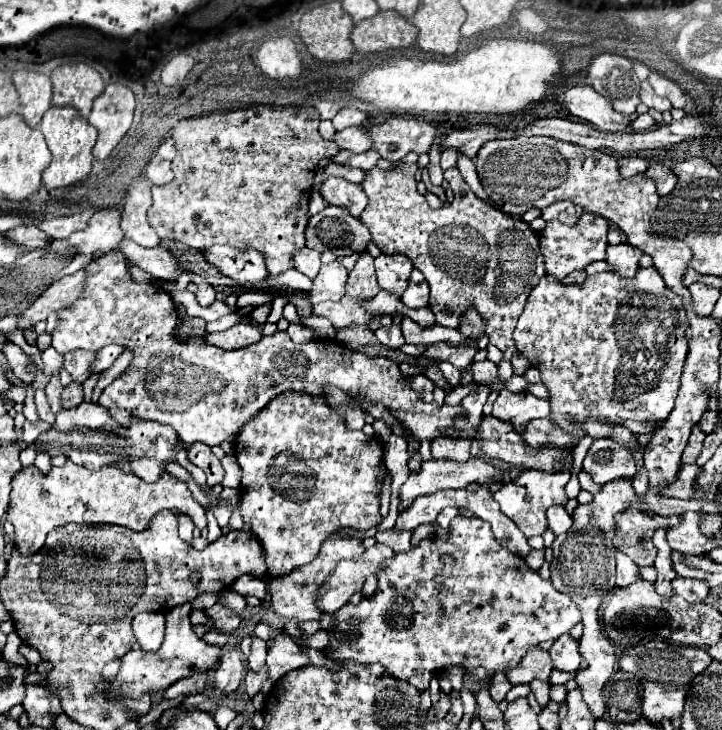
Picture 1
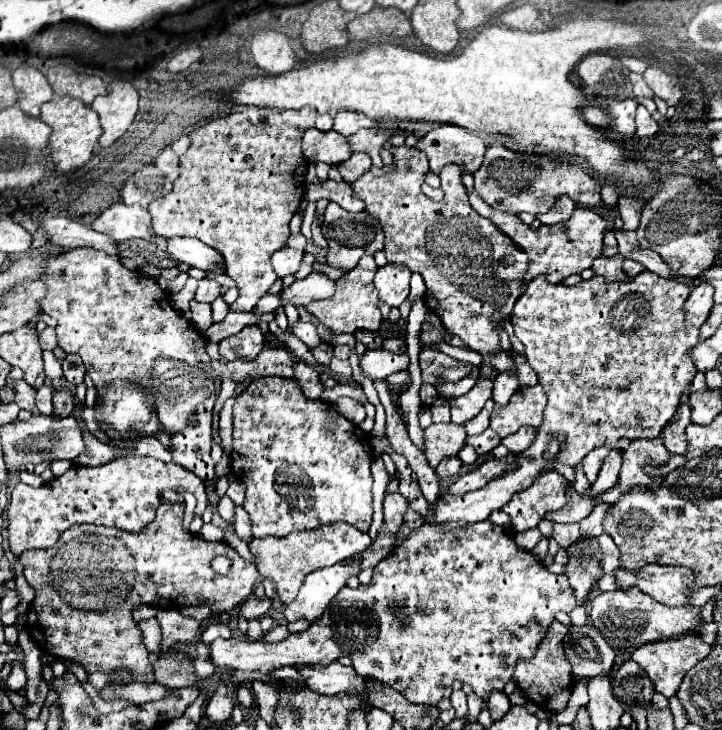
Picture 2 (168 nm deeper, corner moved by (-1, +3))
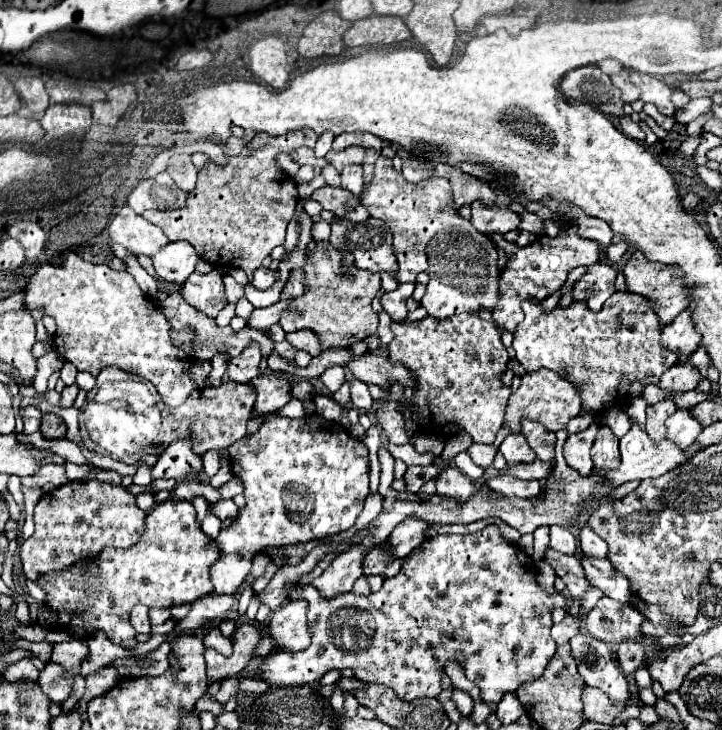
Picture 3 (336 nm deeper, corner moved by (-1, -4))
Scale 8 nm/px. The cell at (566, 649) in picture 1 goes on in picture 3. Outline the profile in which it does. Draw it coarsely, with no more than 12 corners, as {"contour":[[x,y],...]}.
{"contour":[[571,639],[583,681],[621,711],[631,697],[627,673],[607,643]]}

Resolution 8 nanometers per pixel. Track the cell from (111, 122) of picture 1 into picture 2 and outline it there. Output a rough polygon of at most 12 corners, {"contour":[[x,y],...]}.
{"contour":[[127,80],[109,84],[91,108],[103,124],[101,148],[125,134],[137,112]]}

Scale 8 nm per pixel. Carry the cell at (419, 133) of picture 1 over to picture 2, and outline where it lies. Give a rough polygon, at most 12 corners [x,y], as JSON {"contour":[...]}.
{"contour":[[361,130],[349,136],[355,152],[367,152],[377,168],[391,130]]}

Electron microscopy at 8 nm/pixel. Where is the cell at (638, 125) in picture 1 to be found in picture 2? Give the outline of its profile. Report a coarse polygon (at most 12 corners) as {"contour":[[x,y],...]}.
{"contour":[[645,106],[636,110],[636,136],[650,137],[659,130]]}

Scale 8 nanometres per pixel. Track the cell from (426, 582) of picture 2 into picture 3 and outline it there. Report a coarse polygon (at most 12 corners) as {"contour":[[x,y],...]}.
{"contour":[[435,535],[379,593],[321,599],[277,687],[353,669],[439,697],[457,661],[495,707],[555,655],[527,553]]}

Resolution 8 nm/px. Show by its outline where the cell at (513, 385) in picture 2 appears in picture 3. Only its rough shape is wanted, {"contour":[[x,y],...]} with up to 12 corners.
{"contour":[[475,313],[393,321],[393,383],[375,415],[395,445],[423,433],[493,443],[509,355]]}

